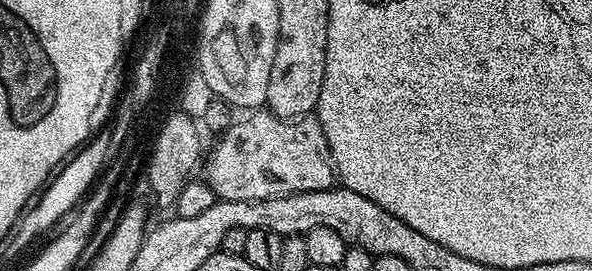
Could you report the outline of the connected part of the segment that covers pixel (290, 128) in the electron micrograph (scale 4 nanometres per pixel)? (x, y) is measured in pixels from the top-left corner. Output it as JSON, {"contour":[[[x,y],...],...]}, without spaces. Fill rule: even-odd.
{"contour":[[[259,108],[243,118],[246,119],[235,121],[219,137],[223,138],[211,154],[209,151],[205,166],[215,199],[264,200],[296,192],[326,190],[335,185],[332,152],[317,117],[287,120],[276,117],[269,109]]]}

